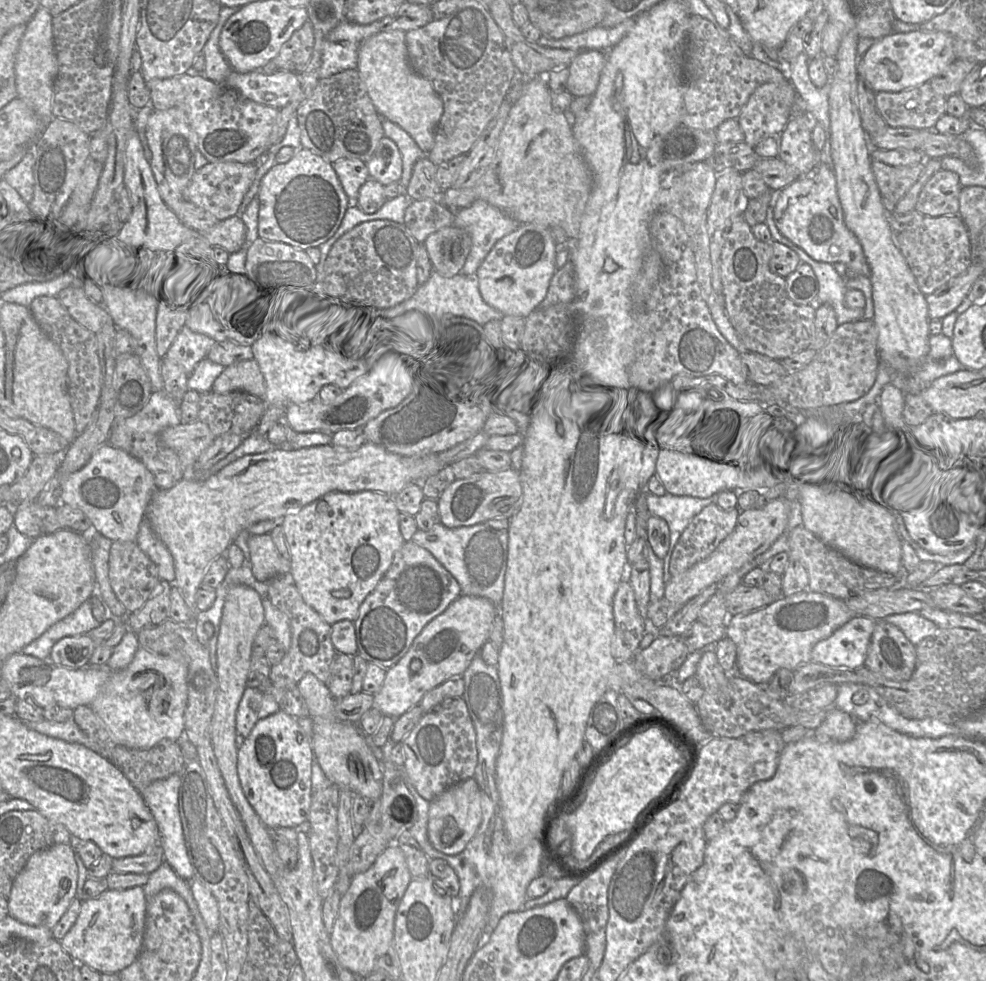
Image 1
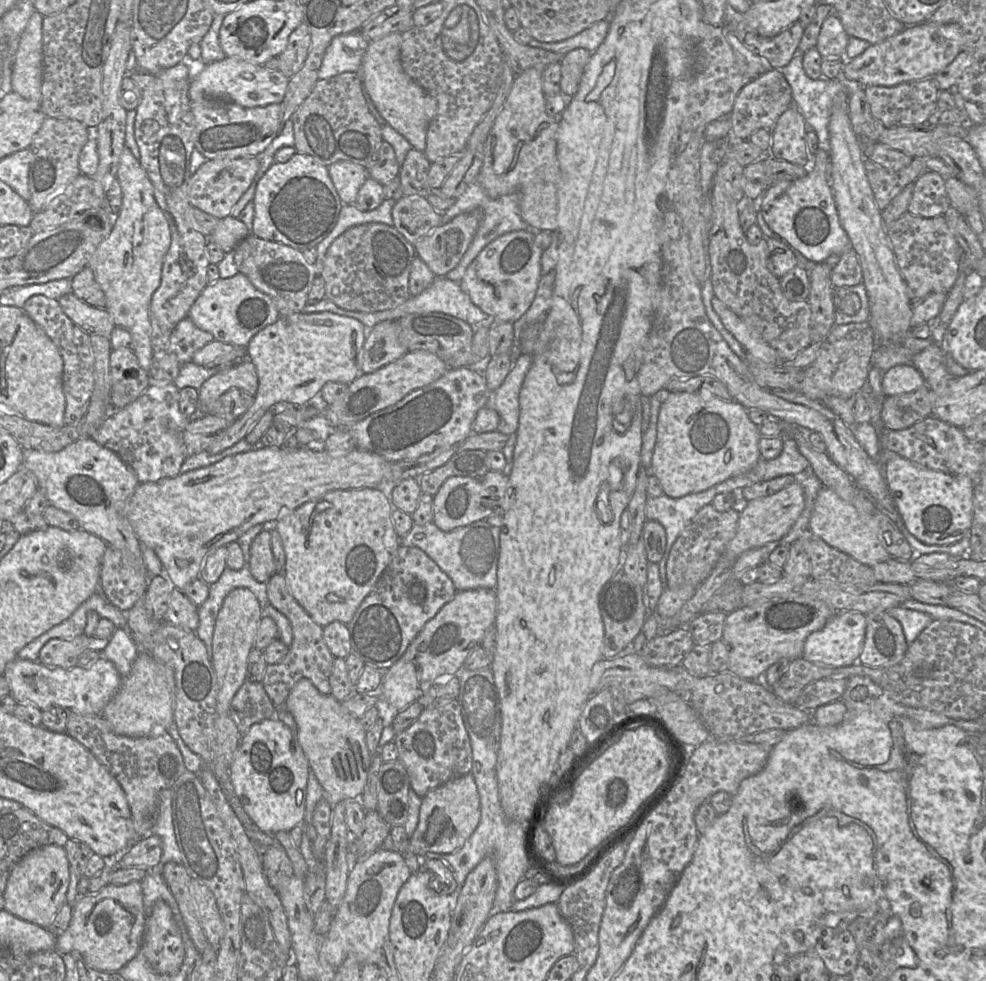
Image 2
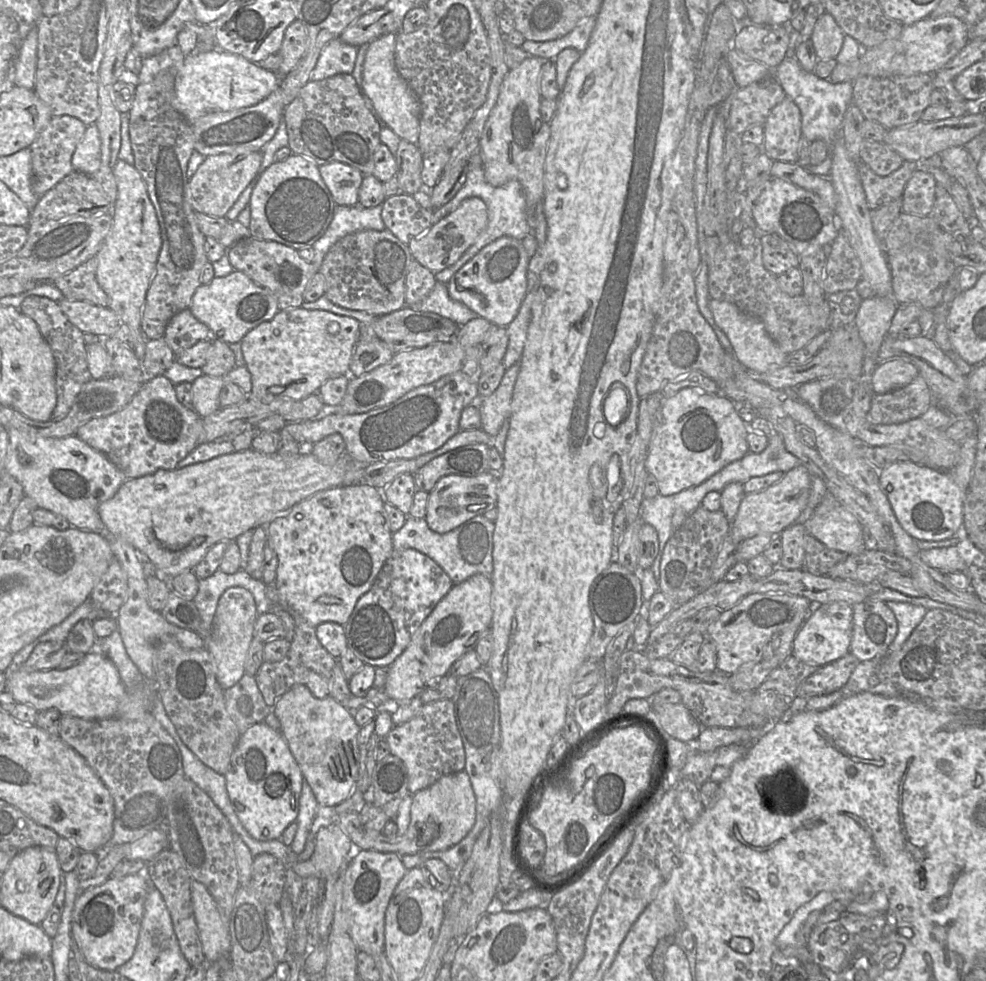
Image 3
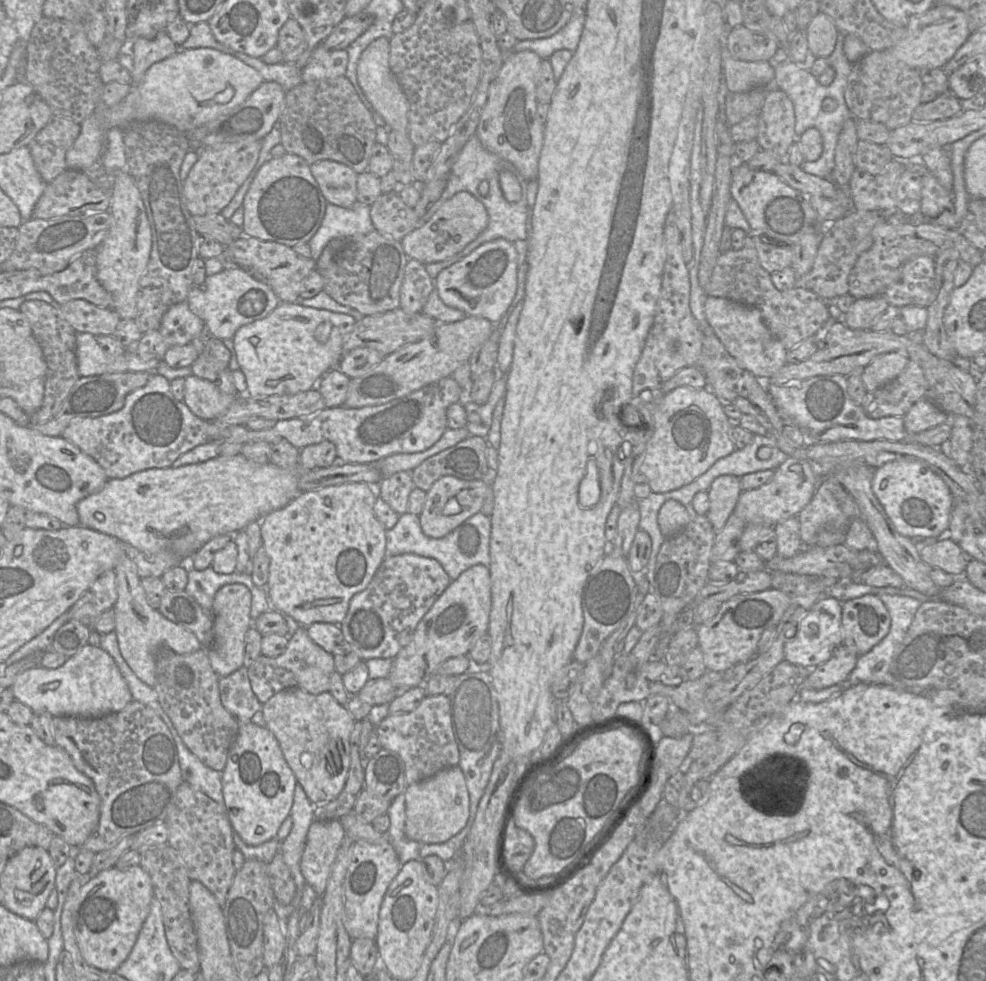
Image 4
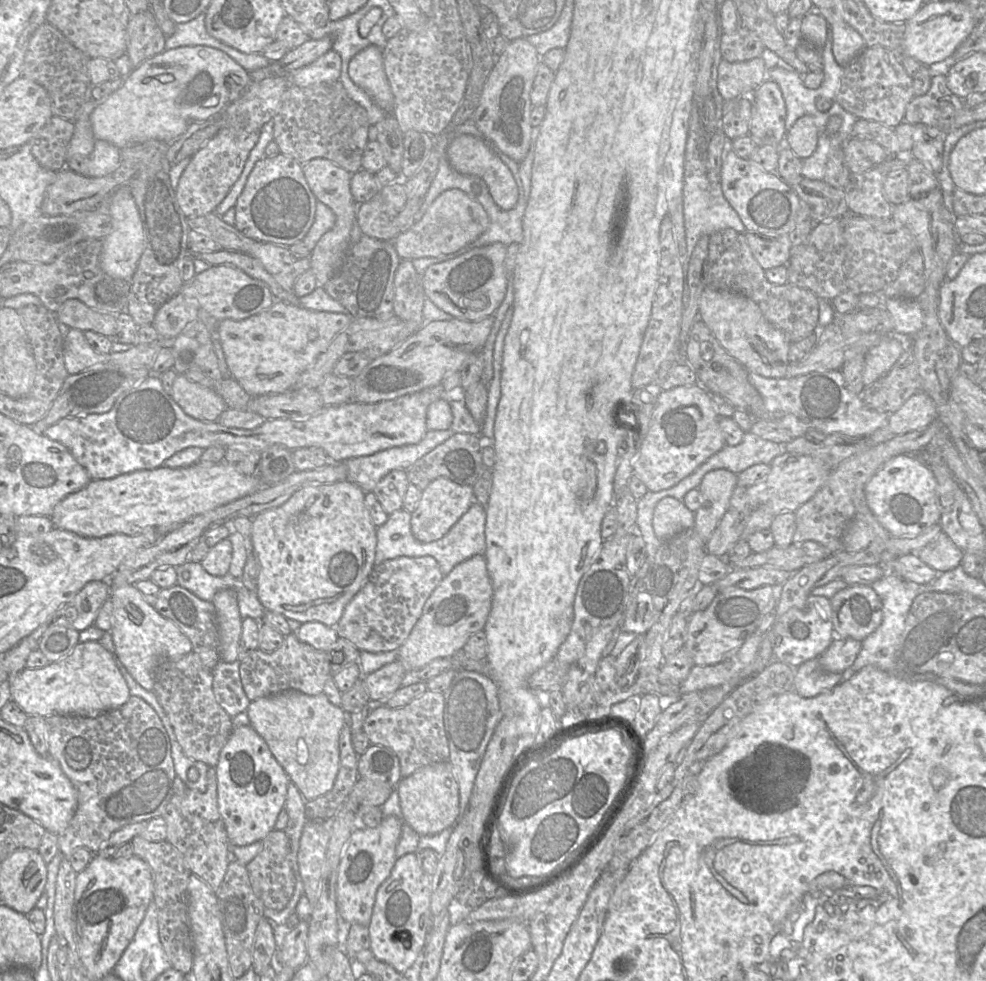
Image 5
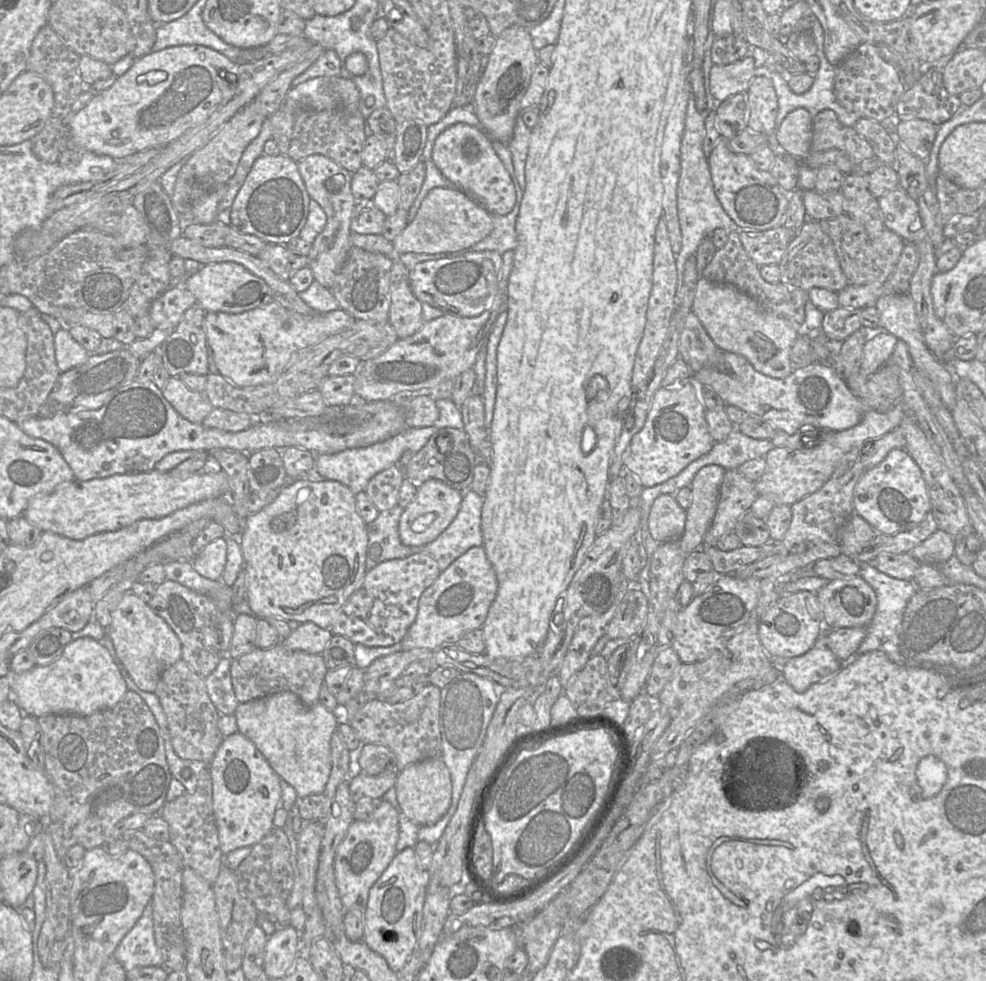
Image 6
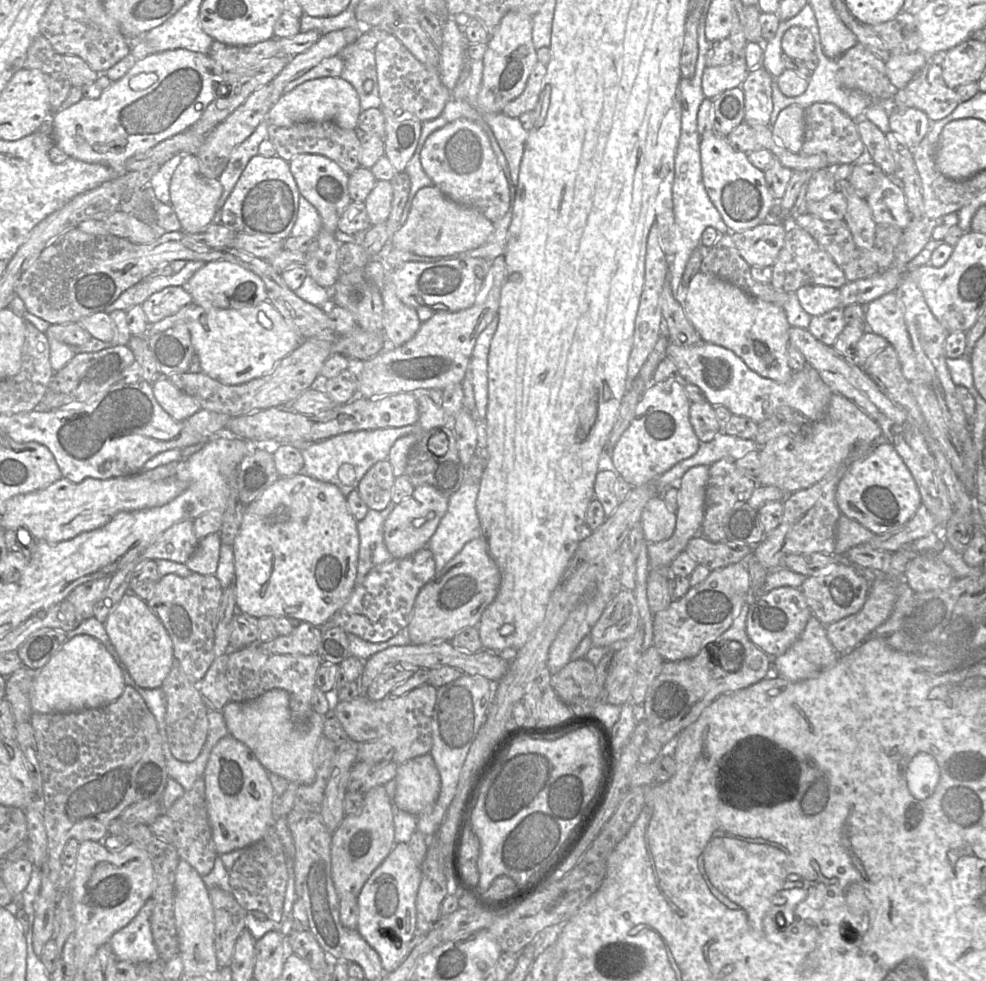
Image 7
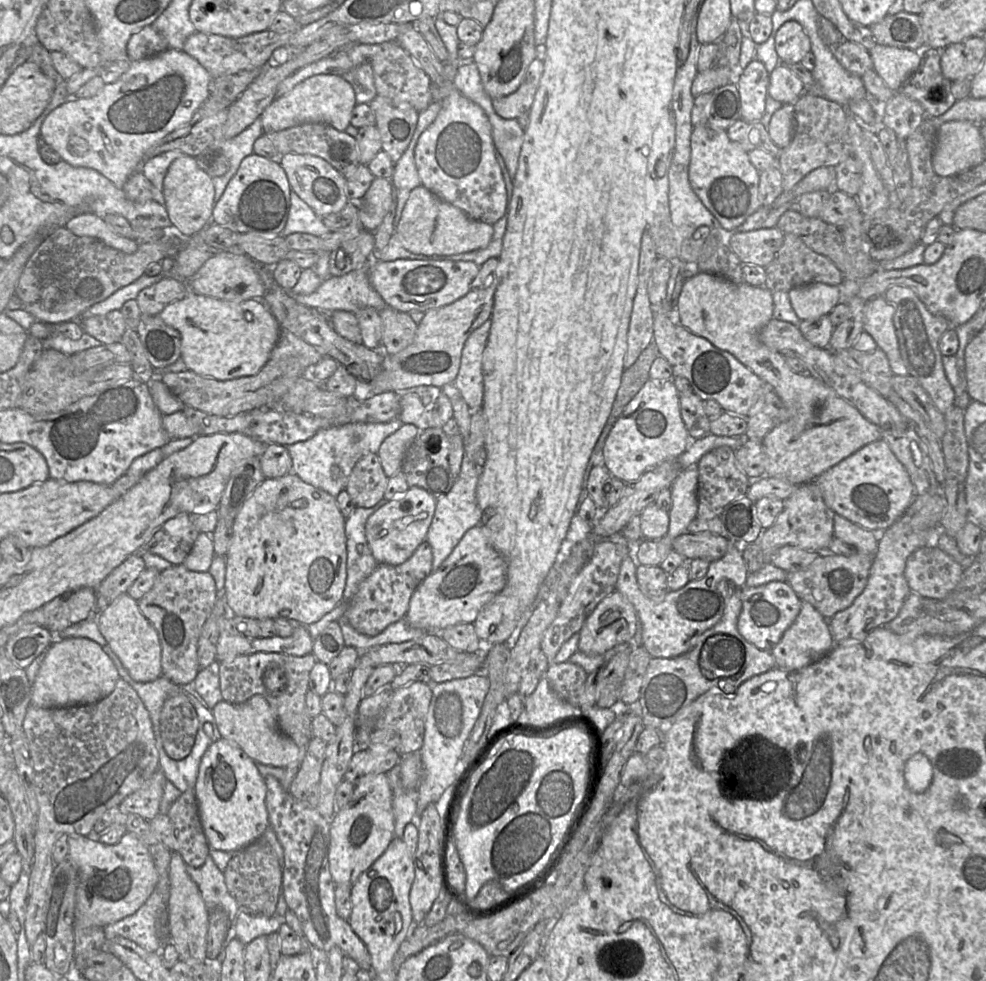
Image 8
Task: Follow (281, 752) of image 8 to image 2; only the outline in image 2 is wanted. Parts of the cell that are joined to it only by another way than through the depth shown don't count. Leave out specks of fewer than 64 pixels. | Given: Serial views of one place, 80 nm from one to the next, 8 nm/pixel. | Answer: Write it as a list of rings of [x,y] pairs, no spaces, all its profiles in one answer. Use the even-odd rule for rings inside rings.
[[[307,679],[296,682],[287,696],[284,708],[293,716],[297,739],[310,770],[316,775],[331,805],[340,801],[359,799],[368,778],[373,754],[368,750],[365,733],[359,720],[344,710],[331,694],[322,694]]]

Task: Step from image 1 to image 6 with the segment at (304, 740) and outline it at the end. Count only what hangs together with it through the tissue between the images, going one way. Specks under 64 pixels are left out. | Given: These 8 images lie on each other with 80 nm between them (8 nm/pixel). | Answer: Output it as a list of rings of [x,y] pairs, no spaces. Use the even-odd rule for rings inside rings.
[[[238,731],[223,739],[208,769],[222,853],[227,855],[238,848],[252,847],[274,827],[275,810],[281,804],[281,778],[255,744]]]

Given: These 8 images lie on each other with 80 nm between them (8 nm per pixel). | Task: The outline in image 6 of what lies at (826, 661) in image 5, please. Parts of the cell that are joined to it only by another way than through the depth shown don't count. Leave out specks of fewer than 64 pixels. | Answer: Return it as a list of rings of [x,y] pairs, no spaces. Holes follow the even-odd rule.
[[[867,627],[829,628],[826,633],[826,644],[833,654],[842,661],[842,667],[857,657],[856,652],[866,631]]]

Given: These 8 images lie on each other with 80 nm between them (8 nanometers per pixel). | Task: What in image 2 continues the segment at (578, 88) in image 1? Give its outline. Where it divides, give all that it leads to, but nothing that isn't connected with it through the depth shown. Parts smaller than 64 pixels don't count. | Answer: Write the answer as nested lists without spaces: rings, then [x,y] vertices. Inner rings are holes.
[[[576,48],[563,55],[560,61],[562,95],[572,97],[578,91],[585,66],[591,56],[592,52],[583,48]]]

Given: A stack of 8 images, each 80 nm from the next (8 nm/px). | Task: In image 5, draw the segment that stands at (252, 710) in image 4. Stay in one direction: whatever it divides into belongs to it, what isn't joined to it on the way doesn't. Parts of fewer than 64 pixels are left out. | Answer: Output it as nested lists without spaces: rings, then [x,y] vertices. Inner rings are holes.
[[[219,661],[212,670],[215,700],[230,717],[245,712],[251,703],[242,687],[239,663]]]

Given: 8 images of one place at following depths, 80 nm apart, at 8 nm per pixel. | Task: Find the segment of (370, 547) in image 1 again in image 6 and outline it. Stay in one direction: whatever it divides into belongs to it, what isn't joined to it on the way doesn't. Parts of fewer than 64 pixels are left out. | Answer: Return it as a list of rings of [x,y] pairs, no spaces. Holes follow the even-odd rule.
[[[312,473],[288,481],[276,498],[244,520],[240,536],[246,572],[246,601],[258,618],[312,622],[329,629],[342,606],[361,586],[366,570],[367,524],[356,511],[355,494],[345,485]]]

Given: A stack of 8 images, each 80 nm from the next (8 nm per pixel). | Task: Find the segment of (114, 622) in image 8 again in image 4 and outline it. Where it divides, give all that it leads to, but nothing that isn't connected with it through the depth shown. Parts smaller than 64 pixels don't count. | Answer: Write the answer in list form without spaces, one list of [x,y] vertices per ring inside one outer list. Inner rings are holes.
[[[124,556],[114,568],[116,573],[117,601],[113,607],[115,633],[122,657],[146,685],[155,685],[155,661],[161,647],[167,647],[177,654],[189,654],[201,648],[197,637],[186,628],[168,620],[158,610],[150,607],[138,576],[133,559]]]

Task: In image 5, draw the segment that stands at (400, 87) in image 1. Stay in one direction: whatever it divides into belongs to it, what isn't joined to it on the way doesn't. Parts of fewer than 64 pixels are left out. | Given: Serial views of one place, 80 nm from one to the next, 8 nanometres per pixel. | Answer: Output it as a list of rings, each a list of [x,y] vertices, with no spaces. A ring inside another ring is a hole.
[[[369,46],[349,62],[351,80],[362,88],[387,114],[391,114],[394,97],[384,70],[383,50]]]

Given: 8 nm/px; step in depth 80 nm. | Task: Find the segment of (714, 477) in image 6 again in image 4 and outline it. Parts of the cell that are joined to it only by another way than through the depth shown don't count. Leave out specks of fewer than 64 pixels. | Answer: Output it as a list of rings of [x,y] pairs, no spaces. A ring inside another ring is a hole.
[[[733,475],[718,476],[710,485],[707,493],[710,505],[705,515],[717,533],[735,511],[742,493],[740,478]]]

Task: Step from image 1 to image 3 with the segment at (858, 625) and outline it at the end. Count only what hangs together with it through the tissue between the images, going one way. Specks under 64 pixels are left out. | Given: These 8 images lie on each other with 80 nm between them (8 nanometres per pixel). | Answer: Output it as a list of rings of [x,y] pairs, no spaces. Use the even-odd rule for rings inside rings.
[[[844,601],[815,604],[799,632],[794,637],[791,655],[809,664],[823,666],[850,652],[852,606]]]

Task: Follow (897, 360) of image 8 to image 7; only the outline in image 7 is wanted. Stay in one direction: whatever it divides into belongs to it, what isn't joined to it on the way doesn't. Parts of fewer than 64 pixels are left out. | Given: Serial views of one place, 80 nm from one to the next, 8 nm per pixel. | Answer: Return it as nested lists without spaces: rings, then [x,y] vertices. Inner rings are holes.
[[[890,292],[865,306],[865,324],[870,332],[885,338],[898,356],[904,377],[930,385],[932,375],[918,361],[905,324],[905,307]]]

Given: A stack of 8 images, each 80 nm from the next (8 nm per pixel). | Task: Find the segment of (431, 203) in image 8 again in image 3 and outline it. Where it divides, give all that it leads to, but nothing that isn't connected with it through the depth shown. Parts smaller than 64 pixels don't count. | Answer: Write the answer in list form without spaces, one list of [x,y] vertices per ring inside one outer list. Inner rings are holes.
[[[470,197],[451,213],[433,223],[421,236],[413,238],[408,247],[414,260],[433,273],[440,272],[454,264],[462,254],[474,243],[488,222],[487,206],[478,197]]]

